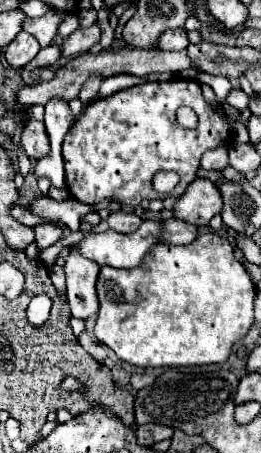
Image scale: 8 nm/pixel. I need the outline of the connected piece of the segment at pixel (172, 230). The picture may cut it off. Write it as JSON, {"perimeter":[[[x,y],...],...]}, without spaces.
{"perimeter":[[[167,219],[163,221],[163,233],[159,235],[161,243],[171,243],[171,245],[189,245],[199,233],[199,227],[181,221],[181,219]]]}

